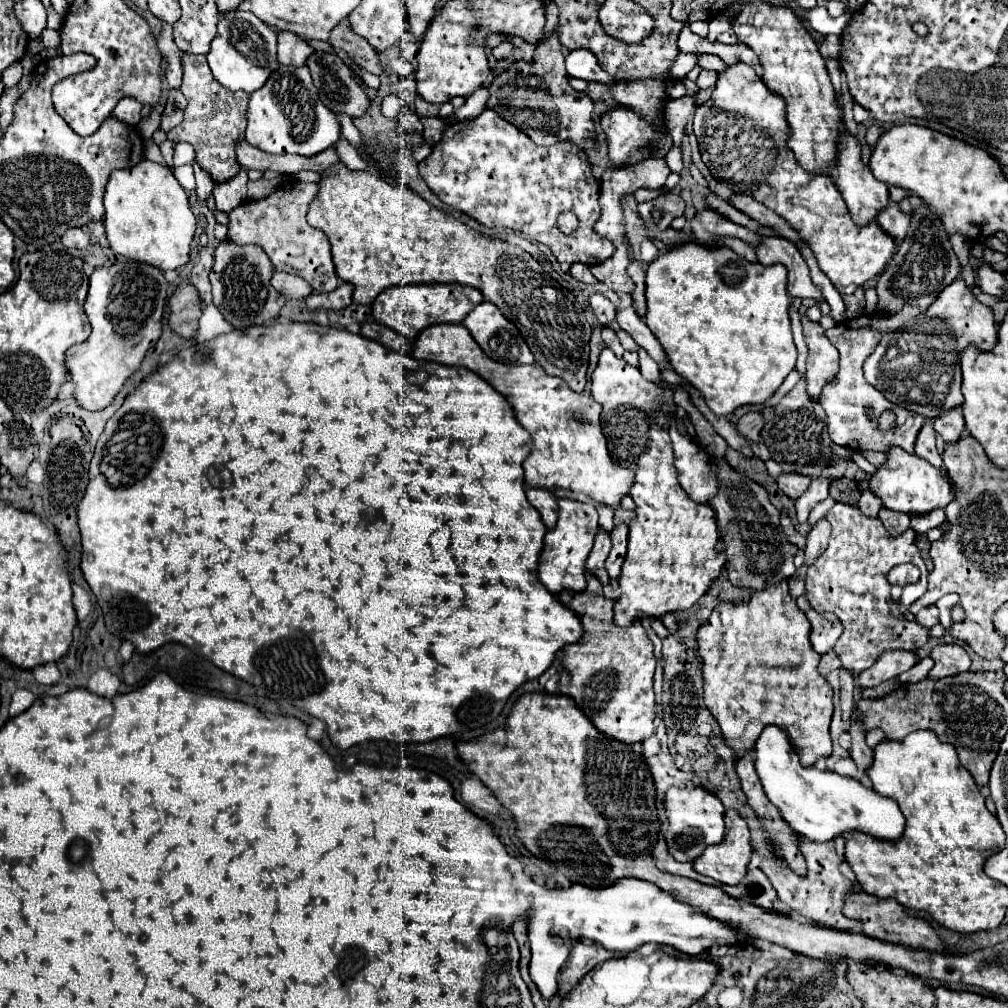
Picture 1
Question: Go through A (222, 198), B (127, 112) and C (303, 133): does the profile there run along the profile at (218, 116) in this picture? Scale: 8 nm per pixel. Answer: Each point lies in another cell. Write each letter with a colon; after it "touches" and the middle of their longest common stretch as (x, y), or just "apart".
A: touches (229, 180)
B: apart
C: touches (245, 117)

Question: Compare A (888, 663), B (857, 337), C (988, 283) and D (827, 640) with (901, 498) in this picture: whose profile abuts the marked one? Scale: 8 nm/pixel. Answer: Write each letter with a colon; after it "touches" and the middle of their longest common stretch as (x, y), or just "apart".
A: apart
B: touches (901, 448)
C: apart
D: apart

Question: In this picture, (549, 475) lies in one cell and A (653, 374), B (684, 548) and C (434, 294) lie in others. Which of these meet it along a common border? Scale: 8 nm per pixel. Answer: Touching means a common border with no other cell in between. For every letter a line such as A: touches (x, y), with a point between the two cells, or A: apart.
A: apart
B: touches (607, 444)
C: touches (435, 323)

